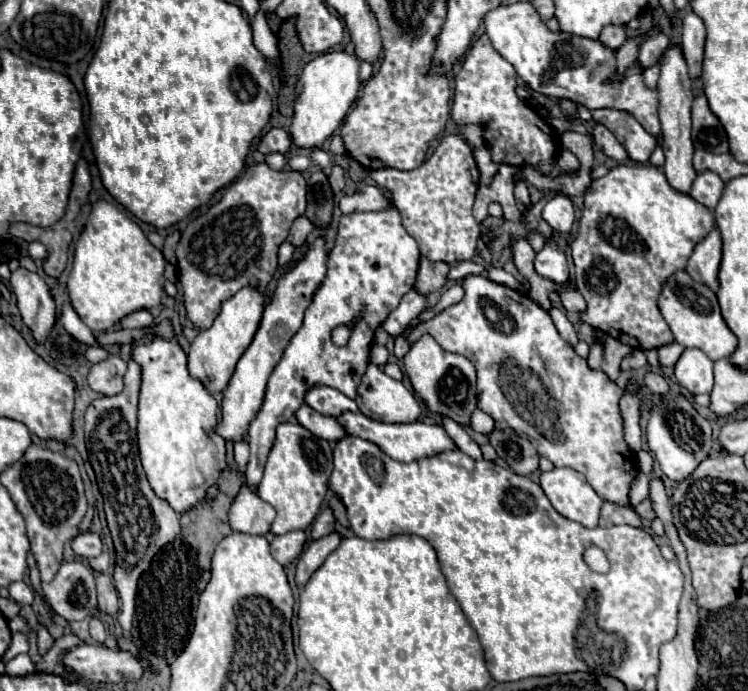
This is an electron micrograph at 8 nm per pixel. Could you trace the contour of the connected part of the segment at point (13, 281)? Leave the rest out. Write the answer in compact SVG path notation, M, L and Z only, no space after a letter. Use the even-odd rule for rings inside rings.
M18 267L10 275L10 289L16 295L22 321L32 329L34 341L44 343L56 323L56 303L46 281L40 275Z

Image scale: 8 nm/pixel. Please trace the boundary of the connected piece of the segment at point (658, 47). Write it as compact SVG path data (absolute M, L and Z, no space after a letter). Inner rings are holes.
M658 33L658 35L654 35L654 37L648 37L648 39L642 43L642 47L640 47L638 61L640 61L644 67L654 65L654 63L660 59L664 47L668 47L668 45L670 45L670 39L668 39L668 35L664 35L664 33Z

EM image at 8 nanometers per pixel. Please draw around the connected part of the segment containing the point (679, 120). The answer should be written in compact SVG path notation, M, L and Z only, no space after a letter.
M674 45L668 47L664 63L662 63L662 73L658 79L658 95L660 95L660 125L662 125L662 149L666 153L666 163L664 163L664 175L668 183L680 191L680 193L690 193L692 181L696 179L696 171L692 167L692 155L694 155L694 145L690 139L690 103L694 99L692 93L692 79L688 75L686 61L682 57L682 51Z

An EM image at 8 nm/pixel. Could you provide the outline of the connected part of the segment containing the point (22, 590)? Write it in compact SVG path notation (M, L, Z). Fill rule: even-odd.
M24 581L12 583L12 585L8 587L8 591L10 591L10 597L12 597L14 601L18 601L18 603L32 605L32 601L34 601L34 593L32 593L32 589L30 589Z

